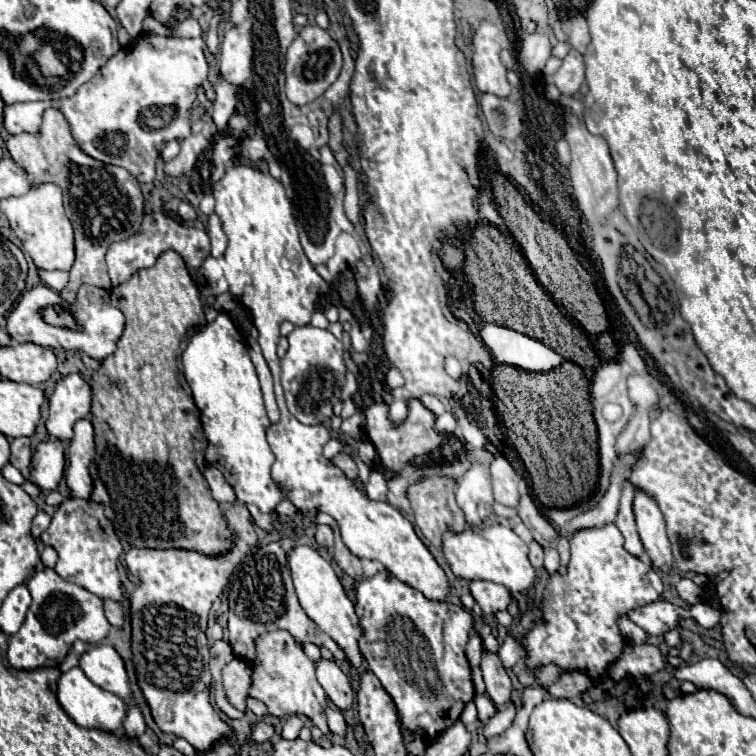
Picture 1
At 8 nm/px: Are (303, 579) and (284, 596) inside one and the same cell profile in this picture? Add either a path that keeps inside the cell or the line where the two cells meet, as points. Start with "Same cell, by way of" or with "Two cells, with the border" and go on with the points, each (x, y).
Two cells, with the border (288, 549), (291, 578), (302, 609), (316, 623), (319, 630), (330, 635), (344, 650)

